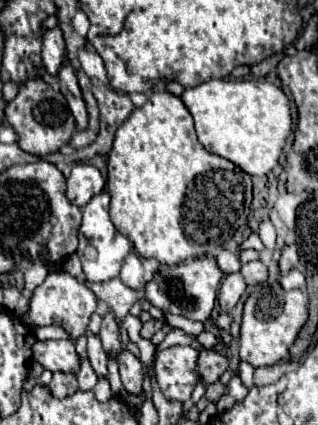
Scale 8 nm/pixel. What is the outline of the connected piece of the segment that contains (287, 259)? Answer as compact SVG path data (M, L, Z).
M286 242L286 246L282 248L282 256L280 256L280 272L288 272L292 266L298 264L298 250L296 250L296 244L292 242Z

